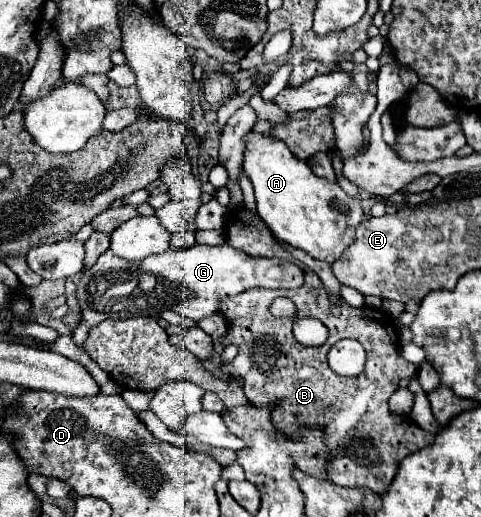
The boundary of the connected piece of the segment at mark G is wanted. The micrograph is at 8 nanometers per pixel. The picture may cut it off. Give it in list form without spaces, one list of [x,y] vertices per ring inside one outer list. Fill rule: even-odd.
[[[228,242],[222,246],[196,244],[188,250],[166,250],[158,256],[150,256],[140,262],[124,262],[122,258],[106,250],[98,262],[84,270],[78,282],[78,304],[82,310],[82,322],[74,330],[74,344],[84,346],[88,330],[106,320],[124,320],[136,316],[158,316],[164,310],[176,310],[180,316],[198,322],[204,316],[218,312],[224,298],[236,296],[250,288],[300,288],[304,272],[280,258],[248,256],[242,250],[232,248]]]

